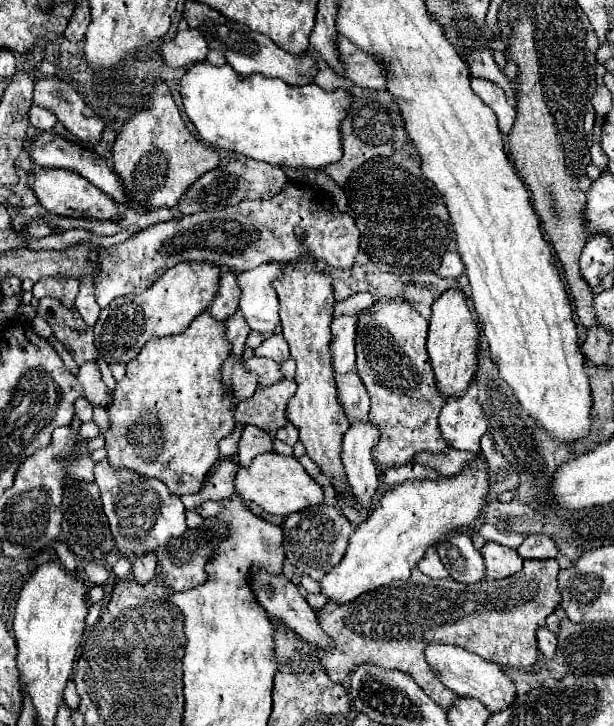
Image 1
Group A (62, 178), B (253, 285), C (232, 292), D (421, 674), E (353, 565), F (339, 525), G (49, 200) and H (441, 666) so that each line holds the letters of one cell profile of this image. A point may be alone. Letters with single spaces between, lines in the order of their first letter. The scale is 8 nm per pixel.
A G
B
C
D
E
F
H

